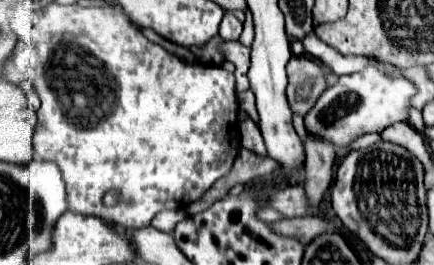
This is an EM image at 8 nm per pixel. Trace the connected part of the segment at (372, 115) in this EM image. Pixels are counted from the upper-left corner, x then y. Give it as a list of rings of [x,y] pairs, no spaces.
[[[375,65],[365,67],[359,73],[341,75],[333,87],[327,87],[319,101],[303,117],[307,135],[323,137],[331,141],[337,149],[347,149],[355,137],[367,133],[381,133],[385,127],[405,121],[409,99],[413,97],[415,87],[407,79],[389,79]]]

